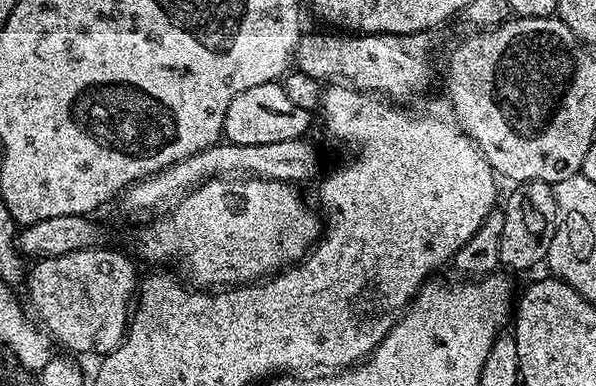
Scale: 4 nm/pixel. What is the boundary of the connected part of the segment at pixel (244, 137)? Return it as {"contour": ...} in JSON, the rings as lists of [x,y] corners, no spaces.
{"contour":[[[278,82],[257,85],[233,97],[229,113],[225,113],[222,138],[237,145],[273,145],[273,141],[302,139],[311,127],[311,118],[312,112],[298,107]]]}

